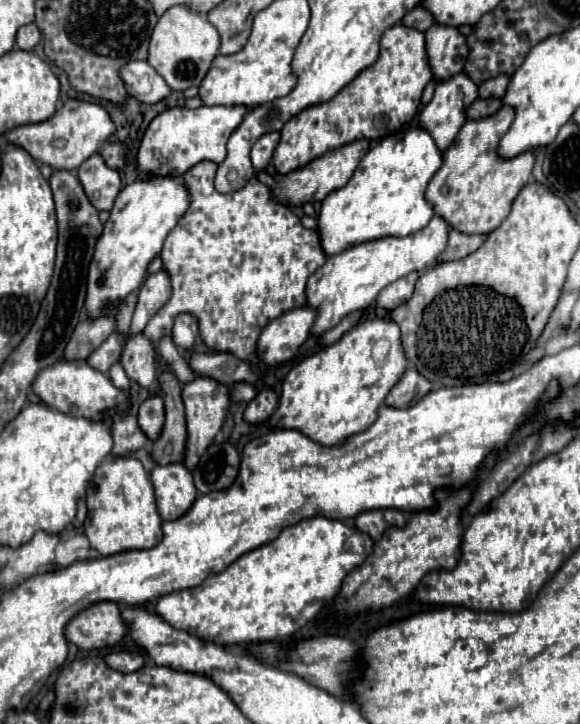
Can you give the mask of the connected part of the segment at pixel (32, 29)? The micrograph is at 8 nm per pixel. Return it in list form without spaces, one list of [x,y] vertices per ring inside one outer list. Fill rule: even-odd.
[[[27,24],[27,26],[21,26],[19,32],[17,32],[17,48],[21,50],[33,50],[41,40],[41,32],[35,24]]]

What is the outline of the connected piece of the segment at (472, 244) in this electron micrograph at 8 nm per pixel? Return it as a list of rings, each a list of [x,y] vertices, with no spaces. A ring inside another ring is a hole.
[[[451,230],[447,250],[443,252],[441,260],[461,260],[467,254],[475,252],[483,242],[487,240],[487,234],[465,234],[459,230]]]

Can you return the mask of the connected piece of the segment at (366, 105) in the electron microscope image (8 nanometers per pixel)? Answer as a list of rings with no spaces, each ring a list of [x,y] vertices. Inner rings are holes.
[[[395,24],[381,36],[381,56],[371,66],[361,70],[337,96],[329,102],[321,102],[301,110],[281,130],[281,142],[273,154],[273,164],[279,174],[287,174],[305,166],[313,158],[345,146],[353,140],[375,140],[393,134],[403,124],[413,120],[419,108],[419,100],[427,82],[433,80],[433,72],[427,58],[425,34]]]

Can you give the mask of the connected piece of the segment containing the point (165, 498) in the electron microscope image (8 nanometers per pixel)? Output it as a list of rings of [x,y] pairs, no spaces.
[[[183,464],[155,466],[151,470],[151,482],[163,520],[181,518],[197,498],[193,476]]]

